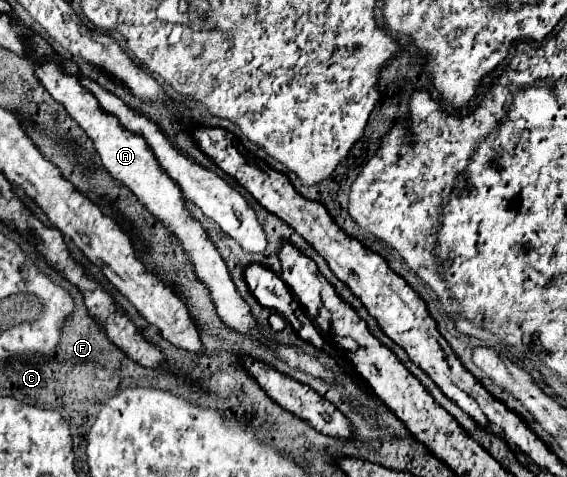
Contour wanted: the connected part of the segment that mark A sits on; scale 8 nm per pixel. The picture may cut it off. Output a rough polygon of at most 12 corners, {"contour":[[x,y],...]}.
{"contour":[[54,62],[34,68],[94,140],[104,168],[174,232],[230,328],[248,304],[142,136]]}

